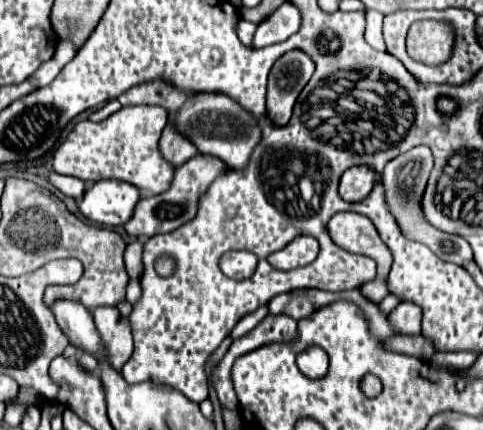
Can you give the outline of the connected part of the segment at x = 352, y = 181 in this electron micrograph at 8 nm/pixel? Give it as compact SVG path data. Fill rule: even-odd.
M354 166L344 172L338 192L345 201L355 203L364 200L374 184L376 174L368 166Z

